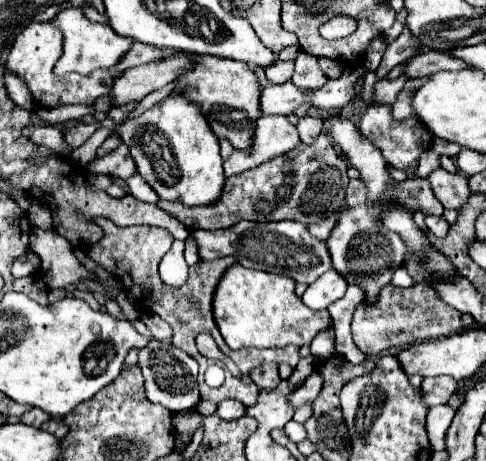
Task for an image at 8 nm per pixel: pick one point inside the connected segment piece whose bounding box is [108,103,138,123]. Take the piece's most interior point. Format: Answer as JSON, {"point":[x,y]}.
{"point":[117,113]}

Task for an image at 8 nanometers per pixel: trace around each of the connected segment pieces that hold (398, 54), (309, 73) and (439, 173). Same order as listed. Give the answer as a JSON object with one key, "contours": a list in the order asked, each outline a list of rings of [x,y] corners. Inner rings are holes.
{"contours":[[[[404,27],[402,35],[400,35],[398,39],[394,39],[392,43],[388,43],[386,53],[384,53],[382,61],[380,61],[380,67],[376,69],[378,79],[384,79],[386,73],[388,73],[392,67],[396,67],[396,65],[404,63],[408,57],[416,55],[418,49],[420,49],[420,41],[412,35],[412,31],[410,31],[408,27]]],[[[300,51],[296,57],[296,69],[292,75],[292,83],[296,87],[310,87],[310,89],[320,89],[328,81],[328,77],[322,73],[318,67],[318,59]]],[[[438,167],[426,177],[432,185],[432,191],[436,199],[446,207],[446,209],[460,209],[460,205],[470,197],[468,189],[468,177],[458,175],[458,173],[448,173],[446,169]]]]}

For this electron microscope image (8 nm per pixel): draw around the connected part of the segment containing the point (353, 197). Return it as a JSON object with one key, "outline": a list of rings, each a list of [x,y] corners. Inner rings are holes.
{"outline":[[[350,179],[346,191],[348,211],[336,223],[336,229],[328,237],[326,245],[332,253],[332,263],[336,271],[340,271],[348,283],[354,283],[366,291],[366,301],[372,303],[378,297],[378,291],[390,283],[392,271],[404,263],[408,257],[408,249],[394,233],[388,233],[378,225],[380,209],[366,209],[366,189],[360,179]]]}

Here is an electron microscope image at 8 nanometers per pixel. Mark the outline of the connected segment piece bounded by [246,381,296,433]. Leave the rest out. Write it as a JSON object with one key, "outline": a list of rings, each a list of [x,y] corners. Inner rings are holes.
{"outline":[[[280,381],[280,385],[272,391],[260,391],[260,399],[254,407],[248,407],[248,415],[258,419],[258,429],[270,433],[272,429],[282,429],[290,419],[294,409],[286,403],[286,395],[292,393],[296,387],[290,387],[286,381]]]}

